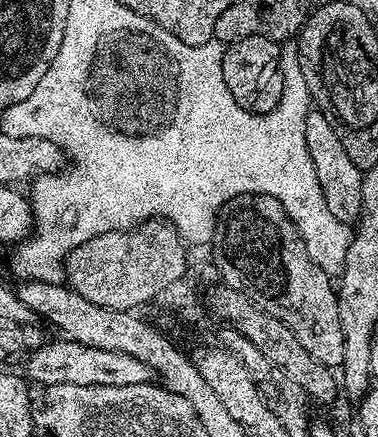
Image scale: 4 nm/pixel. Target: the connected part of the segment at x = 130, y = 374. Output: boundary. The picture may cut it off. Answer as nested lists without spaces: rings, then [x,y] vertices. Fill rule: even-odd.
[[[56,339],[50,345],[41,345],[29,357],[24,372],[30,382],[42,385],[78,385],[91,387],[131,387],[148,385],[151,371],[147,363],[135,359],[133,355],[123,355],[121,351],[99,351],[99,347],[87,347],[68,339]]]

